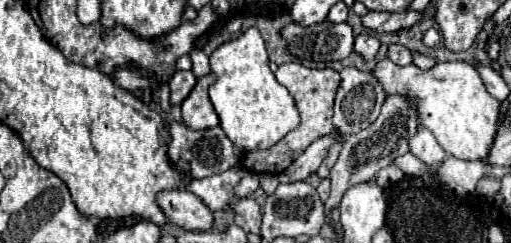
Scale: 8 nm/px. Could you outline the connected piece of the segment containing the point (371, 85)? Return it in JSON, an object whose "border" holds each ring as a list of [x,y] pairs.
{"border":[[[343,68],[335,96],[333,126],[341,134],[357,134],[377,120],[383,102],[385,92],[369,72]]]}

